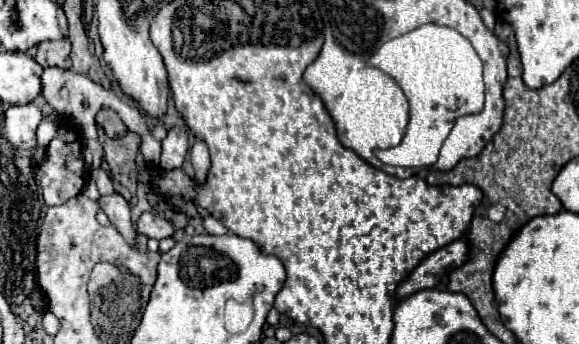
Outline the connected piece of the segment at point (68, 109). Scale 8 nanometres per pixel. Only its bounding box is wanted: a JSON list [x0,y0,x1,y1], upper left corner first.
[41,67,161,169]

